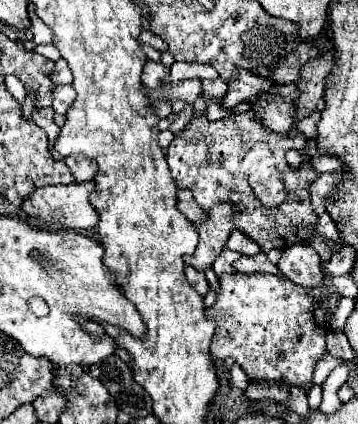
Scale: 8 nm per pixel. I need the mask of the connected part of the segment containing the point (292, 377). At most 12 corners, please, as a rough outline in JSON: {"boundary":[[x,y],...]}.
{"boundary":[[222,275],[210,353],[310,387],[328,301],[276,275]]}

